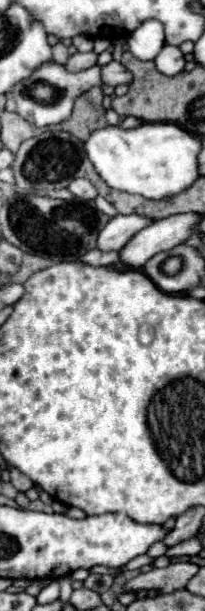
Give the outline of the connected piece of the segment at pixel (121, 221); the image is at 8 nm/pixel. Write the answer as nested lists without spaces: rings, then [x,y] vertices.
[[[116,215],[98,235],[98,249],[112,251],[122,249],[140,229],[150,225],[152,219],[146,215]]]

